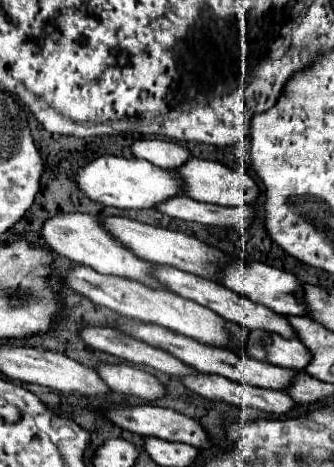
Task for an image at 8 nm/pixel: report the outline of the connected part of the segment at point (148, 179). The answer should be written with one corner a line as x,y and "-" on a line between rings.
115,155
97,157
77,169
75,183
79,191
85,193
91,201
107,207
119,207
119,209
149,209
159,201
181,195
179,179
173,173
159,169
149,161
141,161
133,157
131,159
115,157

